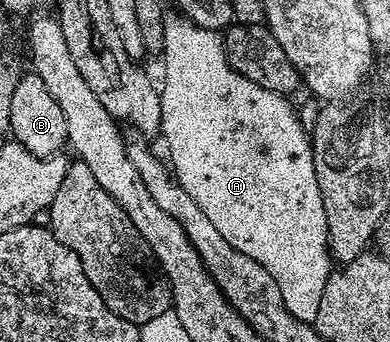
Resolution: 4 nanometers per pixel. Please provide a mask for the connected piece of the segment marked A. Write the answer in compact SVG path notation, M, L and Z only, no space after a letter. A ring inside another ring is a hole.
M185 18L171 19L166 26L166 37L164 38L164 57L166 56L166 73L160 80L160 95L162 98L162 130L161 139L166 139L166 148L170 151L168 164L174 174L174 179L187 194L200 206L200 210L224 234L224 242L228 242L240 254L248 254L280 286L282 291L282 301L284 306L298 320L312 322L316 318L316 310L320 310L320 298L324 286L328 282L332 271L332 257L330 255L330 235L328 234L328 218L324 214L324 202L320 194L320 186L316 182L316 166L314 165L314 145L311 137L302 129L302 124L298 121L298 116L294 113L294 108L289 104L287 97L280 92L268 90L257 79L251 78L241 72L234 71L230 57L226 55L226 45L223 37L215 29L201 28Z

